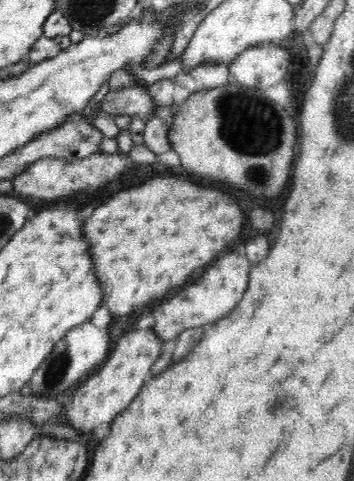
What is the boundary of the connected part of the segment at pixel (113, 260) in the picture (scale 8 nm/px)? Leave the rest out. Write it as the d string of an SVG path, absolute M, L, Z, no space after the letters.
M160 176L144 182L138 188L122 190L102 206L98 206L84 224L84 234L92 246L96 276L104 286L102 304L108 306L111 316L130 316L132 312L162 298L168 290L186 284L190 274L210 264L224 246L230 246L242 232L246 222L236 196L230 190L196 186L175 176Z

